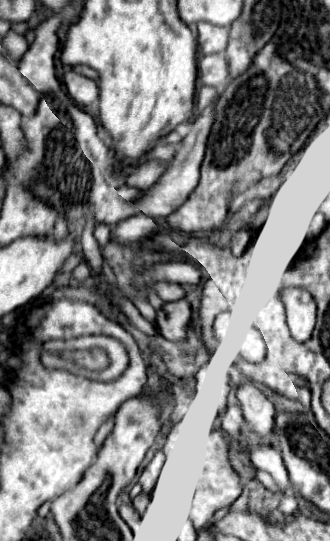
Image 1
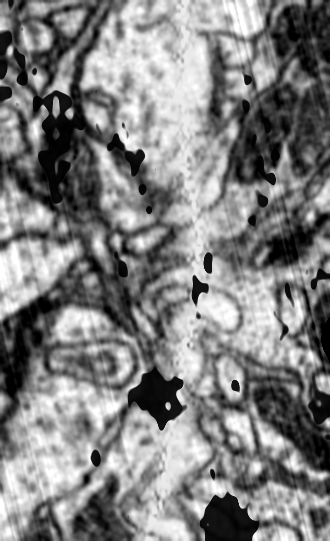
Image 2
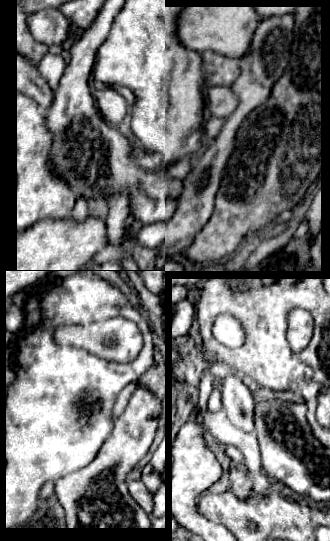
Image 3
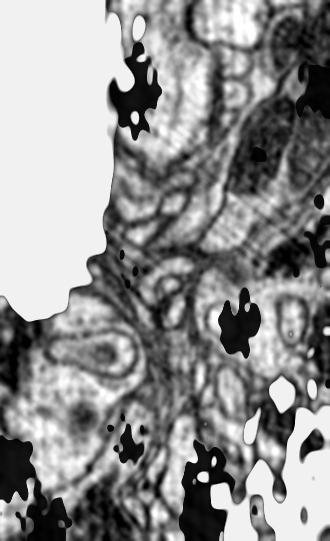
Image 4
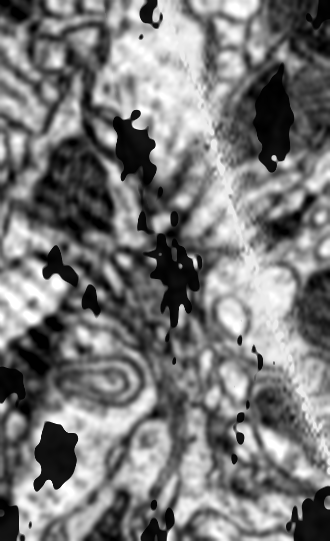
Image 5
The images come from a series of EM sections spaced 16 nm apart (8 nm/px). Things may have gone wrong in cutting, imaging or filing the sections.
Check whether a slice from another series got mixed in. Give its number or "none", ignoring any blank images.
none

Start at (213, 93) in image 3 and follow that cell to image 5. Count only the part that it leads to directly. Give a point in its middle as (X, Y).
(232, 65)

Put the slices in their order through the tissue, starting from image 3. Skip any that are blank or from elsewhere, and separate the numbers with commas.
3, 4, 2, 1, 5

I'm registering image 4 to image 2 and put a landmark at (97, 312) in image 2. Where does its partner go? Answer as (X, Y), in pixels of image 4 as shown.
(98, 302)

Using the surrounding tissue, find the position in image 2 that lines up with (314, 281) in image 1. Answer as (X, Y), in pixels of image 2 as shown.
(306, 275)

